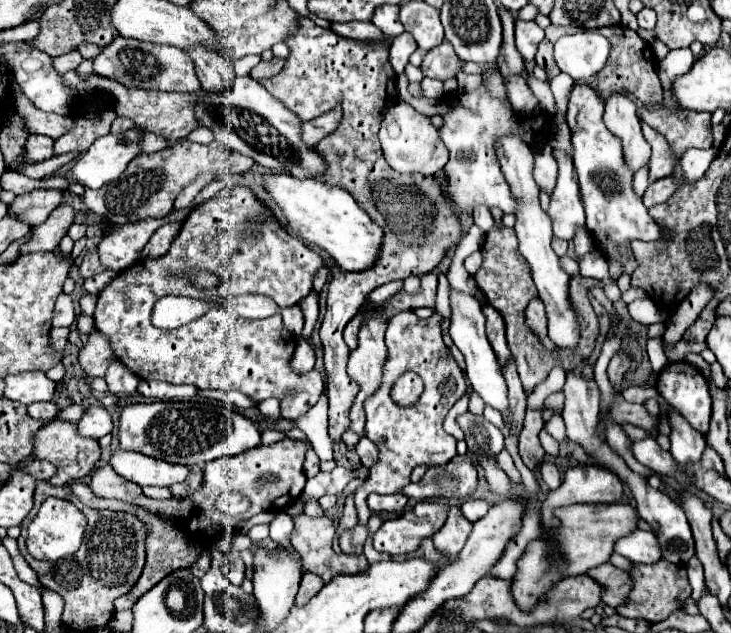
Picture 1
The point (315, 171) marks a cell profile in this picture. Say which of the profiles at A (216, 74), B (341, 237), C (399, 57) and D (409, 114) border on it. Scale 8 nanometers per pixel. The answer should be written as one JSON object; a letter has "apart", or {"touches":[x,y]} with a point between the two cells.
{"A":{"touches":[220,92]},"B":{"touches":[293,176]},"C":"apart","D":"apart"}

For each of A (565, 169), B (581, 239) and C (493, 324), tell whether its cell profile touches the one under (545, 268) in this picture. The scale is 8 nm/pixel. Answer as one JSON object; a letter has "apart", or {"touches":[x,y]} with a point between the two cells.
{"A":{"touches":[551,222]},"B":"apart","C":"apart"}

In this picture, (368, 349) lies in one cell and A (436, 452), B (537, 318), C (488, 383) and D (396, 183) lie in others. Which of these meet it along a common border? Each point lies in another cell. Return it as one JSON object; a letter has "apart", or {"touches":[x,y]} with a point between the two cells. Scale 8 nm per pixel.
{"A":{"touches":[381,375]},"B":"apart","C":"apart","D":{"touches":[356,393]}}

